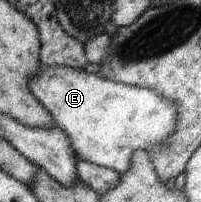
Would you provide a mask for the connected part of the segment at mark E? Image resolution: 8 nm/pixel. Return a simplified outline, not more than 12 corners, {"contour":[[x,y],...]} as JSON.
{"contour":[[84,69],[27,85],[78,158],[119,173],[167,143],[175,105]]}

